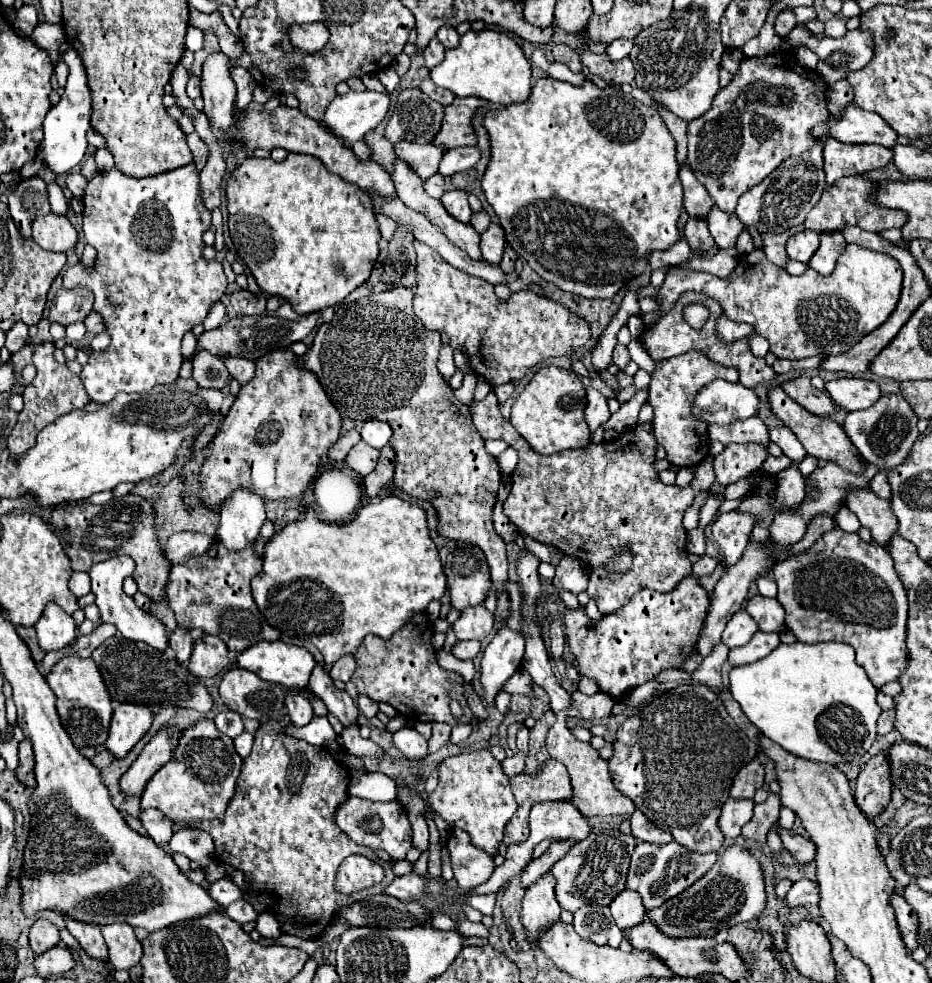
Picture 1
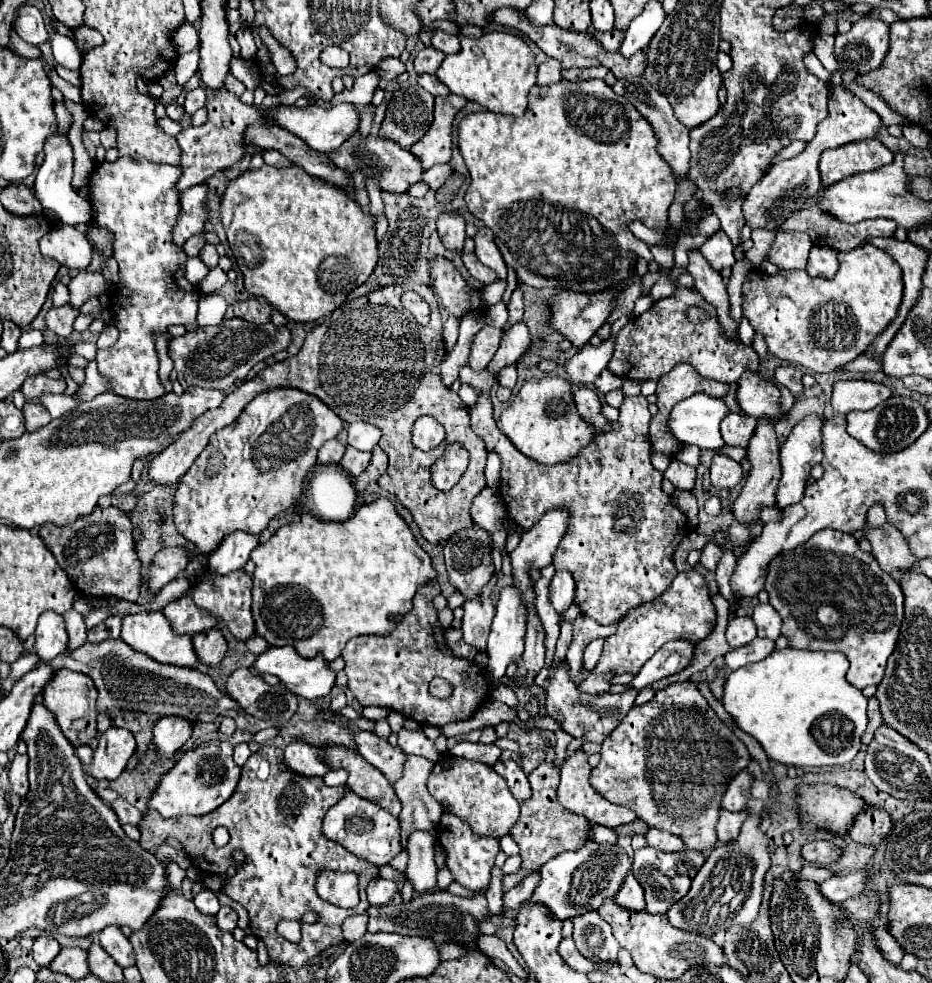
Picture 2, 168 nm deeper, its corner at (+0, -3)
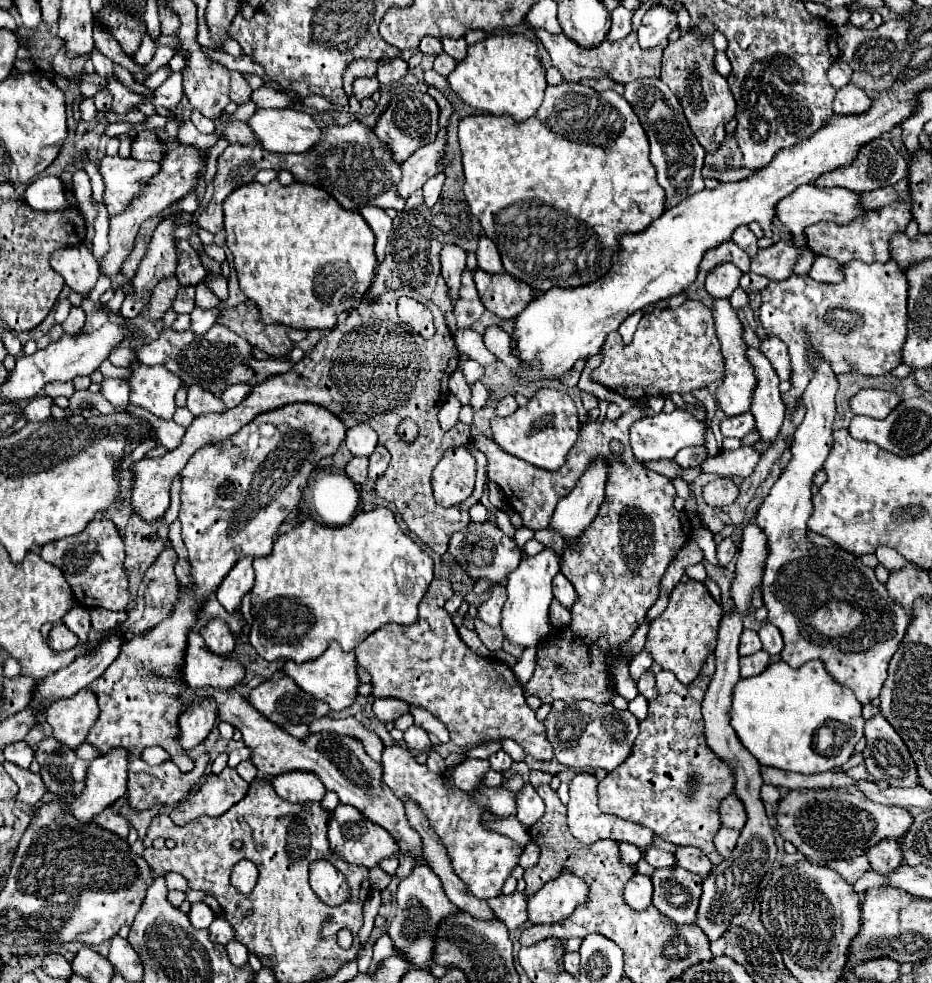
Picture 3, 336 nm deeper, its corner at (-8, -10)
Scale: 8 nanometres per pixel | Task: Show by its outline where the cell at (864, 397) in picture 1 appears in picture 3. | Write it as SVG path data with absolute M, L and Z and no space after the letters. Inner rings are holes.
M860 390L850 400L850 408L854 414L870 416L870 418L886 418L902 398L896 392L886 390Z

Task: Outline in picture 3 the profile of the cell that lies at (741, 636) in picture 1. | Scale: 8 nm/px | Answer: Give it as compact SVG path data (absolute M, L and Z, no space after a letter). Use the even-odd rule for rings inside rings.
M744 630L740 636L740 656L750 656L762 650L762 642L756 630Z

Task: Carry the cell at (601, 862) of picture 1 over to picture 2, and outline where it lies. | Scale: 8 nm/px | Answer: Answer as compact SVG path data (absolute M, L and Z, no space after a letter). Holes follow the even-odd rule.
M586 843L586 847L578 851L568 851L552 857L540 867L540 883L534 889L534 895L528 903L538 903L550 909L550 913L564 921L586 911L596 911L602 901L614 893L618 893L626 873L630 871L630 859L620 849L620 845L600 845L600 843Z

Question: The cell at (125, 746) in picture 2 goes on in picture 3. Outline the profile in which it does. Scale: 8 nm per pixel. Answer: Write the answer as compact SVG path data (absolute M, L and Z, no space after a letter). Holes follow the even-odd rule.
M114 748L88 764L86 790L72 802L72 812L80 822L90 822L98 812L126 794L128 762L128 750Z

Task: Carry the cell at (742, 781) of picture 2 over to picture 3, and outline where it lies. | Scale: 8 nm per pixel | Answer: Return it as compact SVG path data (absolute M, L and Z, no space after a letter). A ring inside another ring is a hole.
M728 794L722 804L720 804L720 820L722 826L726 828L736 828L742 830L744 822L746 822L746 810L742 808L742 800L736 794Z

